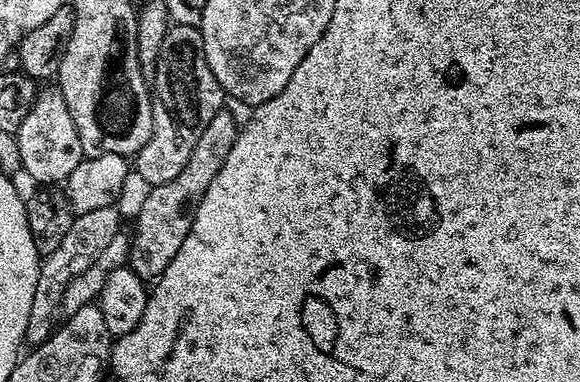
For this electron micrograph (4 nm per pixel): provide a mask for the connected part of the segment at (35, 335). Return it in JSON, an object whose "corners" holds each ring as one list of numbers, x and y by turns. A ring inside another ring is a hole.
{"corners":[[112,206,78,213,69,226,69,234,65,234,65,239,61,241,61,246,57,246,51,256,42,257,37,278,37,294,33,298,33,310,29,314,26,339,28,345,43,344,51,337,61,316,63,292,67,284,89,271,97,262,97,258,101,258,105,246,109,246,109,242,113,242,115,235,121,231,117,209,118,207]]}

